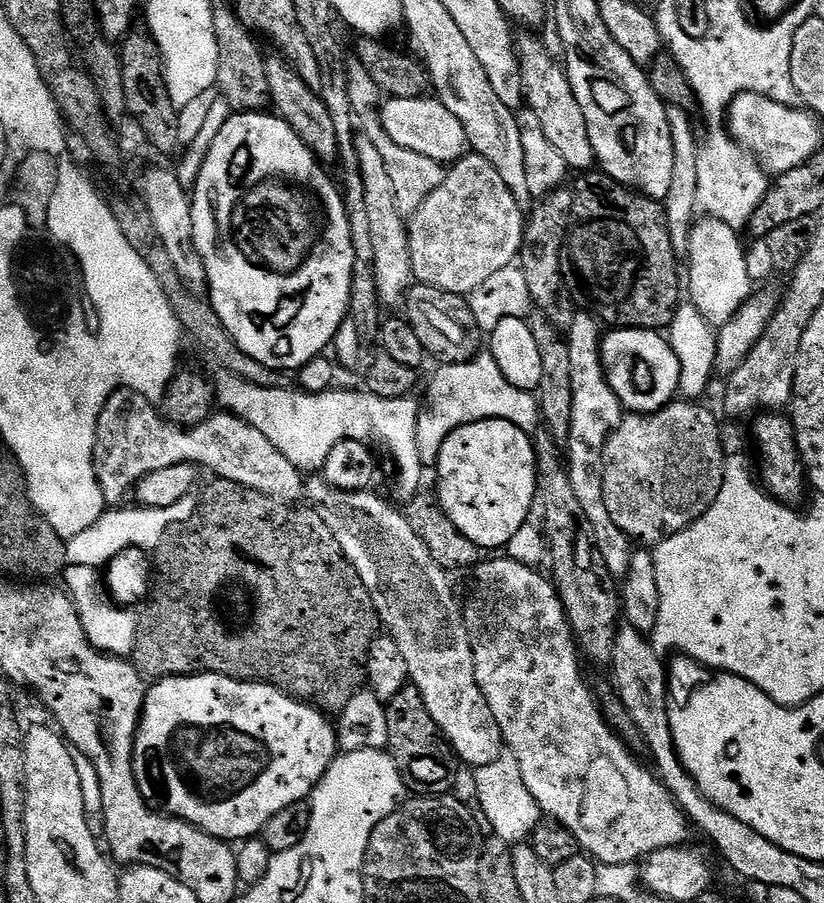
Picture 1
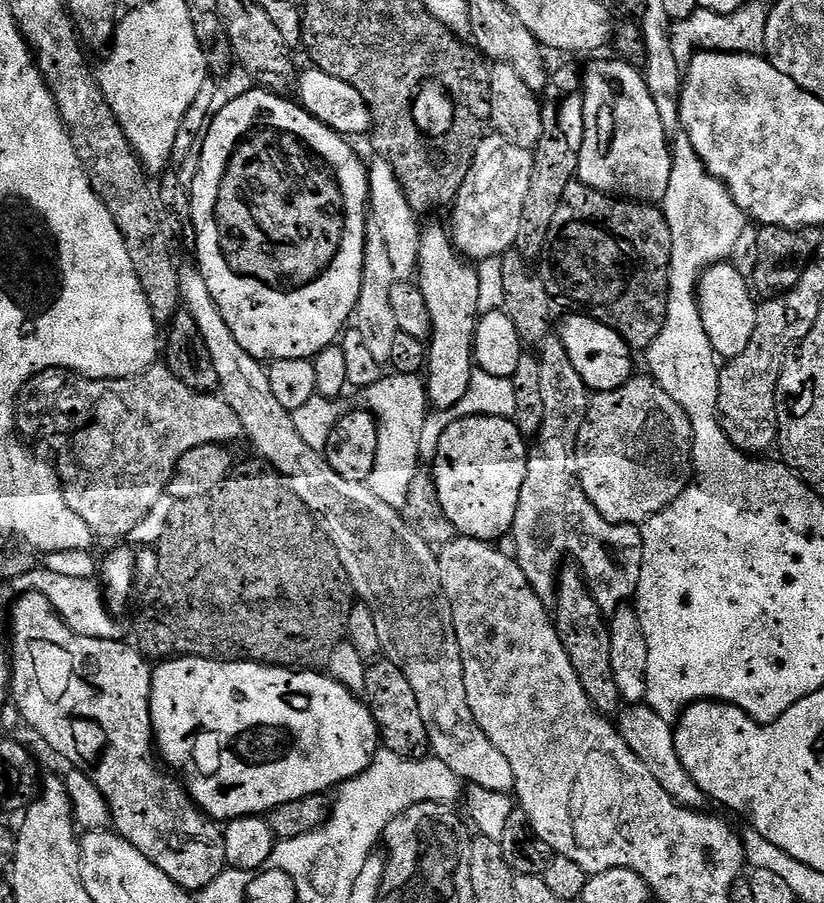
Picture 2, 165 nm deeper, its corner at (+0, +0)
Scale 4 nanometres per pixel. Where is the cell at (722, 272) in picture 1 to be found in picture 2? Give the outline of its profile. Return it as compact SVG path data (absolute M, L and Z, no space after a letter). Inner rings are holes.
M730 262L713 264L700 278L698 295L702 326L706 326L706 334L714 346L717 357L725 361L733 360L750 346L750 340L754 338L758 300L749 281Z

